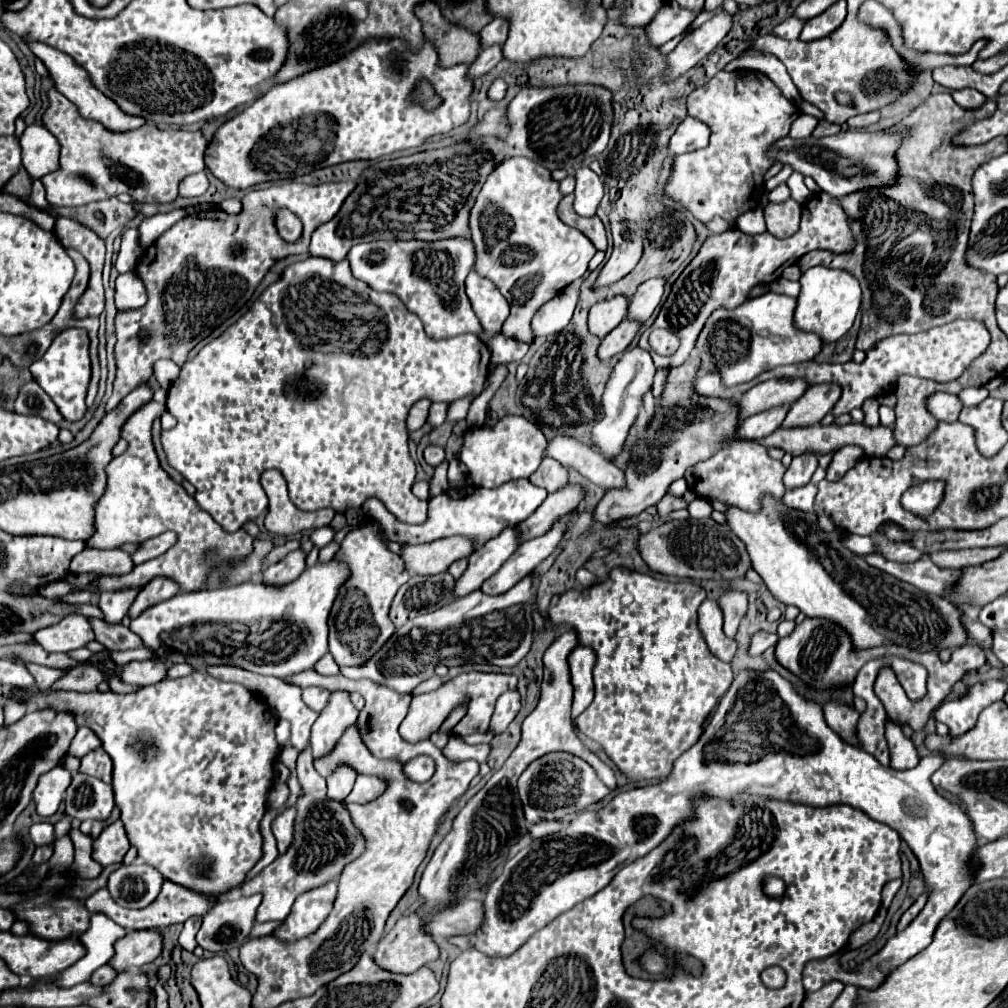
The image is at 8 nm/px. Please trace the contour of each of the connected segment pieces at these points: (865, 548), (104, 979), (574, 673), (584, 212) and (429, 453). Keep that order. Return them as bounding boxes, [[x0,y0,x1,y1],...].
[[846,534,877,556],[91,962,117,984],[569,646,595,718],[575,166,603,216],[425,446,445,468]]

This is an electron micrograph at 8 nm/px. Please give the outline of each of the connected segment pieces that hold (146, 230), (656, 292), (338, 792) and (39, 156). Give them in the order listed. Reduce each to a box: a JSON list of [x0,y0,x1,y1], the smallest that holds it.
[[139,208,189,248],[627,278,665,322],[327,764,357,800],[21,126,60,178]]

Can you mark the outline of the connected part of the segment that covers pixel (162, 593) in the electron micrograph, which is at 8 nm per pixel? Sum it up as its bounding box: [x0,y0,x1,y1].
[129,578,179,620]

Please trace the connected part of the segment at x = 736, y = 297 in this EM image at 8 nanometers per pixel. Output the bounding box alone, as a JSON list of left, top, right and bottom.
[639,192,853,368]

